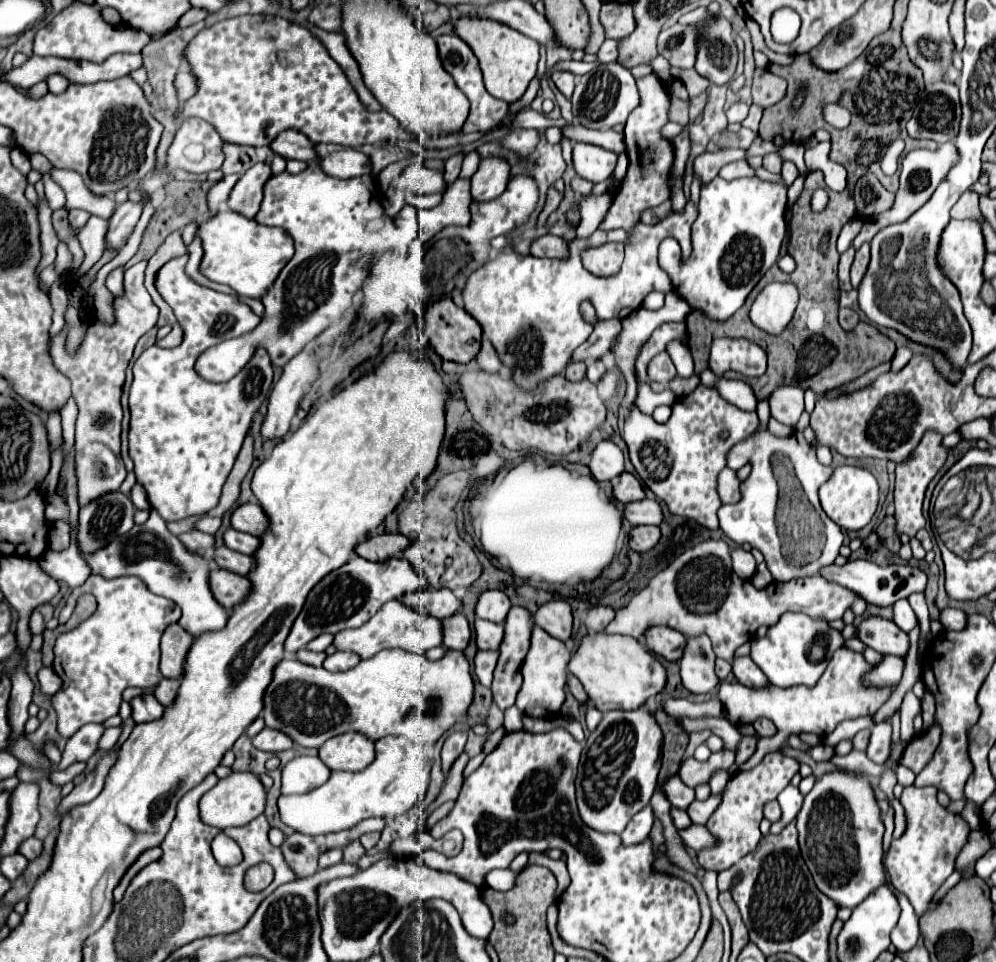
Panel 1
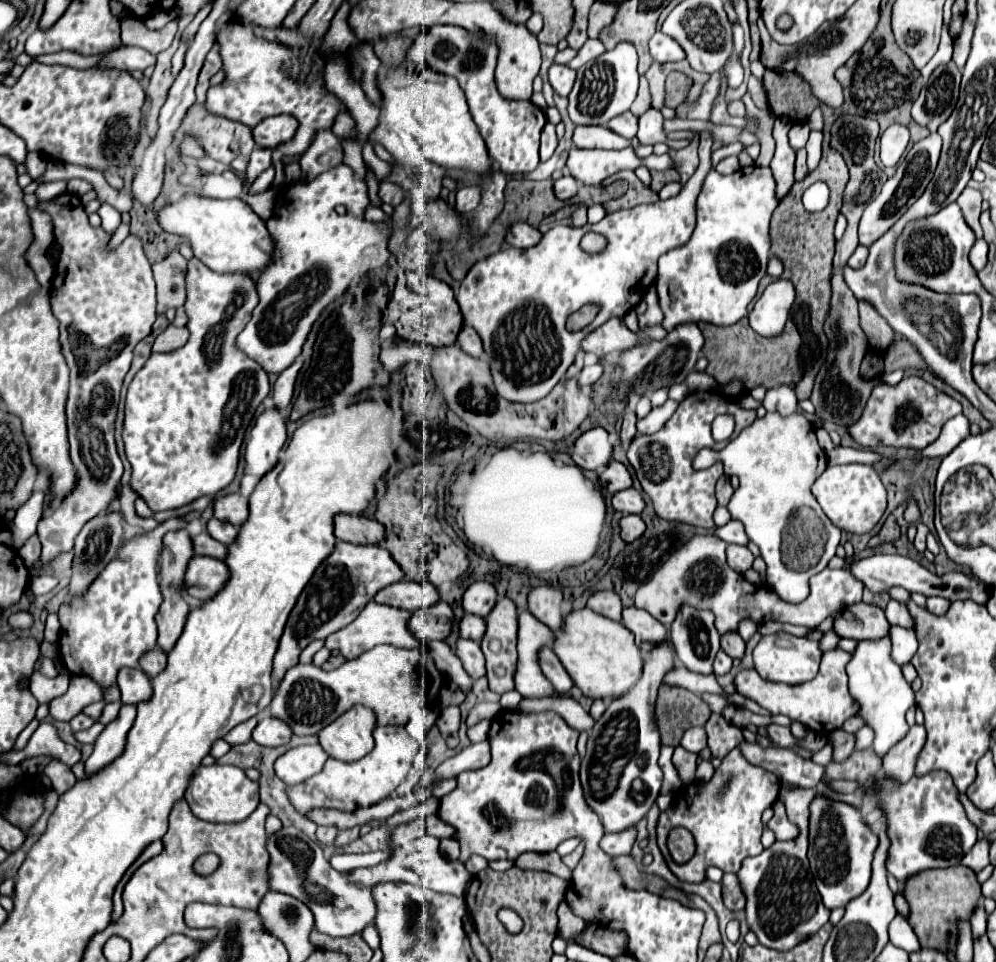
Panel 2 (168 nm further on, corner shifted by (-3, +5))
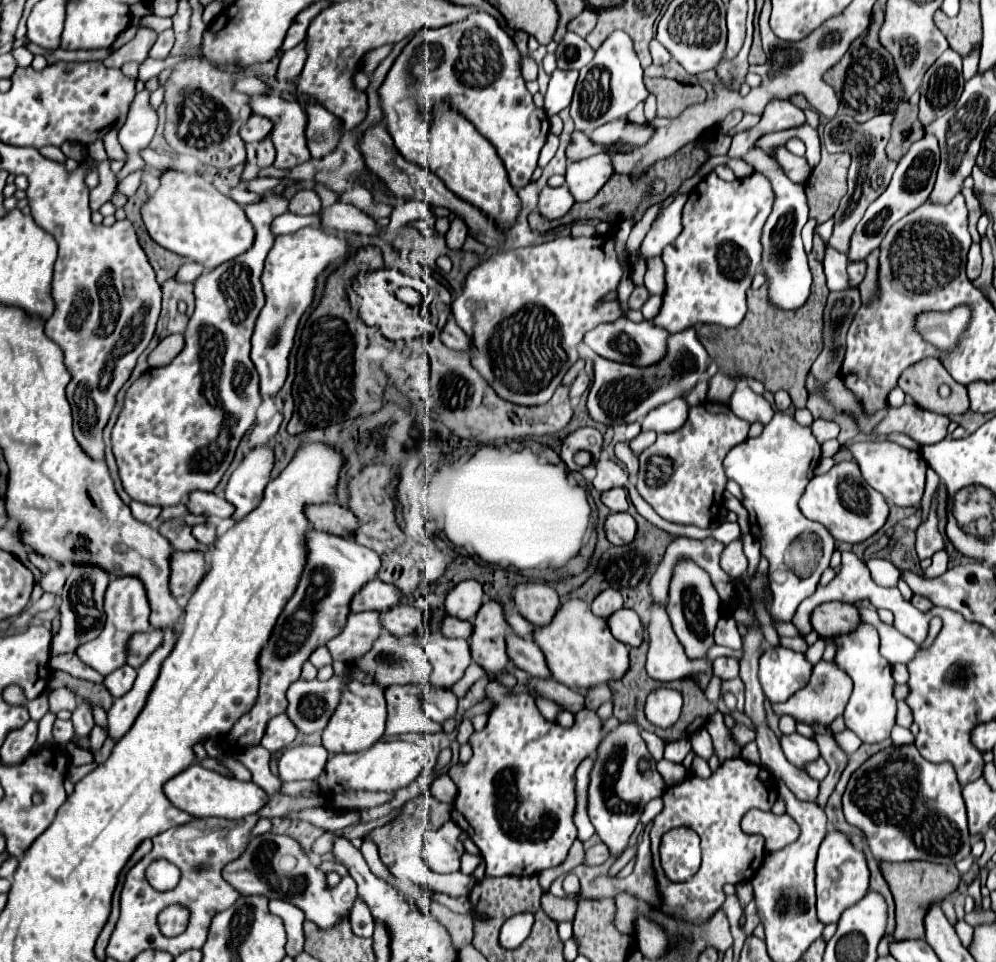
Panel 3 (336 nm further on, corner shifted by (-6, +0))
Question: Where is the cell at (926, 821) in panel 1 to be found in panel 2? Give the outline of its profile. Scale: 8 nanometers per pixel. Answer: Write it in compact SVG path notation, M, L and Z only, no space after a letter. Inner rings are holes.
M931 771L929 775L913 775L907 783L893 781L885 775L873 775L873 783L863 791L863 797L881 803L887 819L887 835L891 839L885 867L903 883L907 875L923 869L939 869L957 865L955 855L955 831L961 837L962 855L967 854L977 842L977 827L967 819L964 807L959 801L959 791L947 775L947 771Z

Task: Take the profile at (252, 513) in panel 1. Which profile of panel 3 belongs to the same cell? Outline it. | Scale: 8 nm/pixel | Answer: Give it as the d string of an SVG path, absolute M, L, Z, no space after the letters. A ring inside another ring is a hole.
M194 492L188 498L188 512L202 514L206 518L210 518L210 516L230 518L234 514L234 506L226 498L214 494L214 492Z

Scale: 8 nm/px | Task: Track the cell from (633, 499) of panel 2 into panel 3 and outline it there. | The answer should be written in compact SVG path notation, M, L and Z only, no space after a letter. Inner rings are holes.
M612 488L608 492L602 492L602 502L612 512L626 512L630 508L630 500L628 500L626 488Z

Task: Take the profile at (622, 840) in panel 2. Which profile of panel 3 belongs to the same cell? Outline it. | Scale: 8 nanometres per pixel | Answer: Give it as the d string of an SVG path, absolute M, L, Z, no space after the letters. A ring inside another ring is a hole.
M596 844L590 850L586 850L586 866L604 864L608 858L610 858L610 852L608 852L606 844Z

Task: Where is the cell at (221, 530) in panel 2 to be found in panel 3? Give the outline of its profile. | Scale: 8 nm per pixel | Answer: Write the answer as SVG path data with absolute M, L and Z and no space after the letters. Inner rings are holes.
M208 522L198 524L192 528L192 534L204 546L214 546L214 542L216 542L216 526L214 524L208 524Z

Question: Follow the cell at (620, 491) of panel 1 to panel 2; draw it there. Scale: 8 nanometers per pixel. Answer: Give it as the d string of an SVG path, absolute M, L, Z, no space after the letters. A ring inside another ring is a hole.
M609 461L607 467L603 469L603 473L599 473L599 485L603 489L607 489L609 493L623 491L623 489L631 487L631 475L623 463Z

